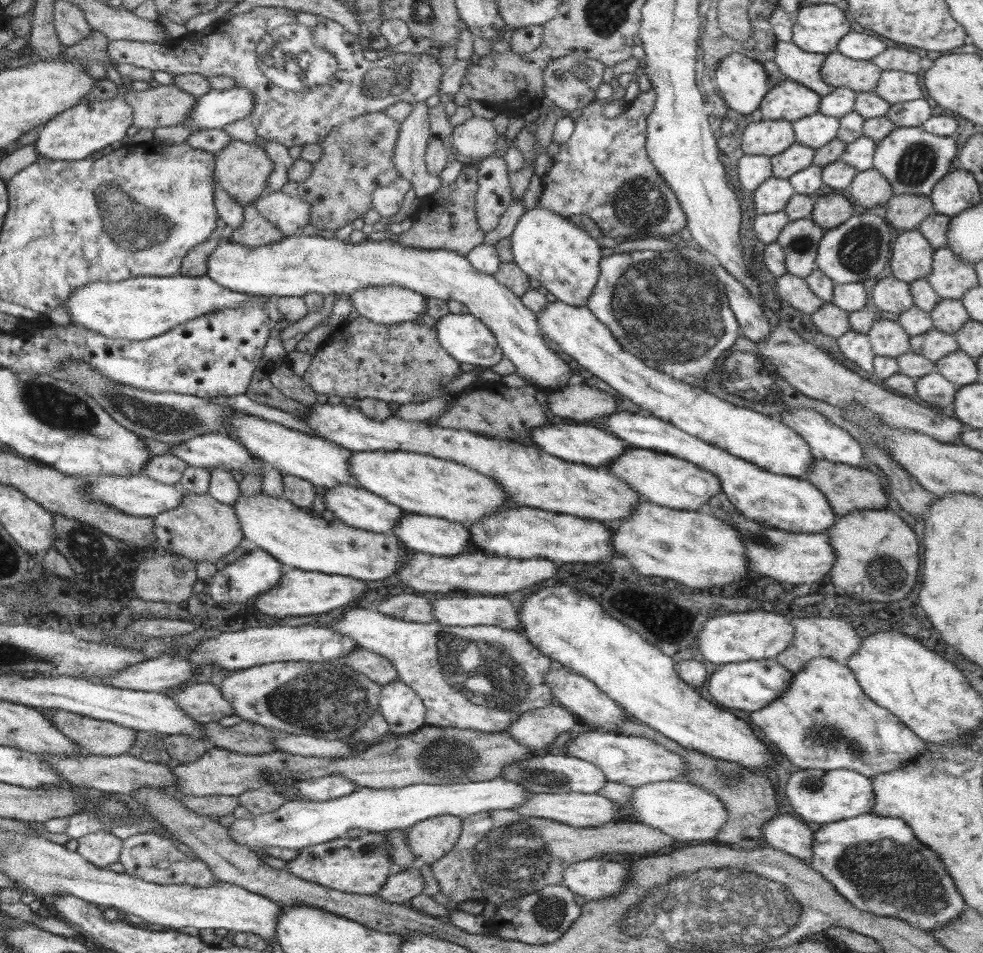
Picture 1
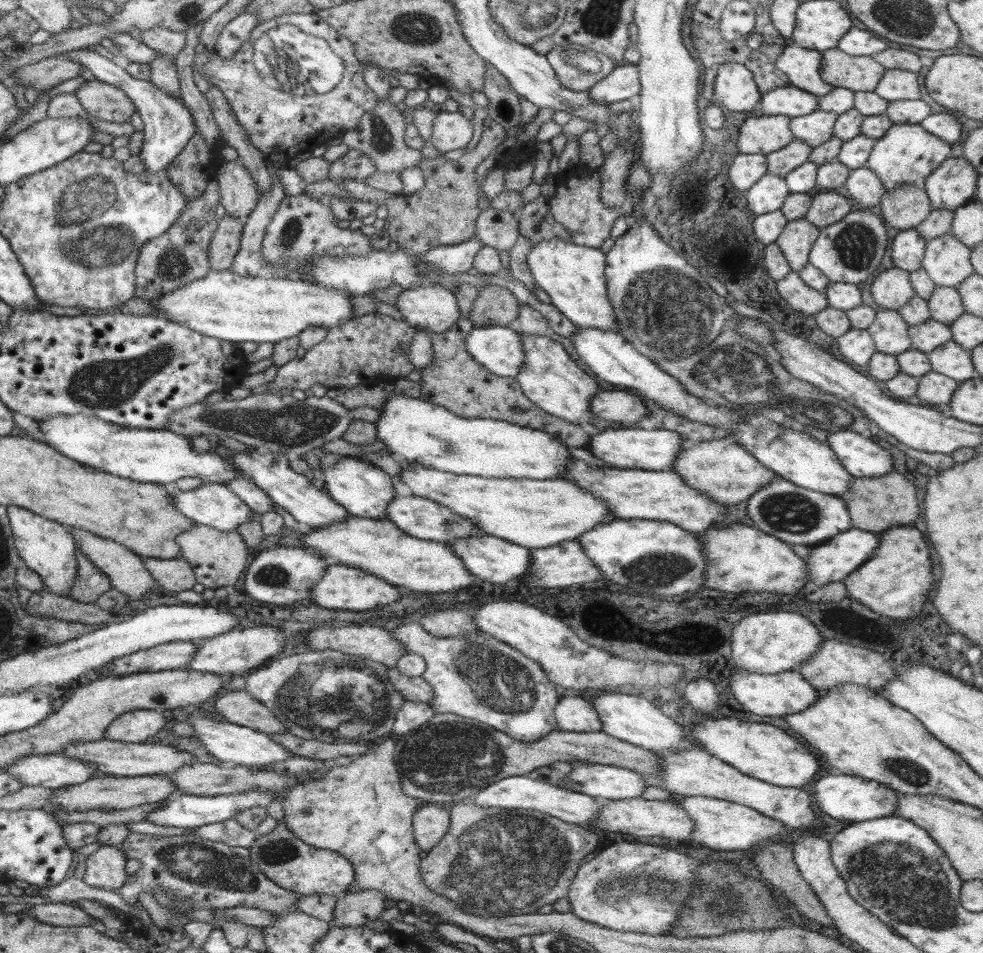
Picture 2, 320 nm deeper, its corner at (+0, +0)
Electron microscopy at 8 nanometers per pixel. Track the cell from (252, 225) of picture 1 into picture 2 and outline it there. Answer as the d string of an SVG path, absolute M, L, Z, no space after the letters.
M226 214L219 220L208 250L209 265L213 270L226 270L232 266L240 250L242 232L247 218L234 218Z

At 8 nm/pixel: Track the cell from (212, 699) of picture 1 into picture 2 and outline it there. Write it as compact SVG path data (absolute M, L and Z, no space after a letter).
M245 690L223 691L217 696L215 705L217 713L231 724L246 726L266 735L287 732L284 724L272 716L272 711Z

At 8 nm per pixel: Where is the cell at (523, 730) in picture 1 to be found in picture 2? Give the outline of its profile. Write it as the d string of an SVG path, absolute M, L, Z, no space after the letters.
M562 694L554 711L558 729L564 732L590 733L600 731L600 718L593 704L584 695Z

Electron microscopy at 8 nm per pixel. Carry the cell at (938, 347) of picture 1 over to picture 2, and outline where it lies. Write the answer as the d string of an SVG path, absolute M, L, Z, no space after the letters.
M929 319L916 326L909 326L912 348L929 353L952 338L950 327L942 322Z

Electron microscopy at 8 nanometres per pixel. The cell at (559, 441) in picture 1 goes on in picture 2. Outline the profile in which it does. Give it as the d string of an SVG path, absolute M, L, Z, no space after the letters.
M639 425L622 429L591 430L591 441L586 449L611 467L621 469L642 469L667 471L673 468L676 457L687 441L679 432L667 429L645 430Z

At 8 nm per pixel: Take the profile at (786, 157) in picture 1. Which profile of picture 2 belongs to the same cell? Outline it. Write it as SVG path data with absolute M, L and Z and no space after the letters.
M795 139L784 148L770 152L770 154L765 155L768 173L786 177L794 168L798 168L798 166L808 161L812 149L813 147L804 141Z

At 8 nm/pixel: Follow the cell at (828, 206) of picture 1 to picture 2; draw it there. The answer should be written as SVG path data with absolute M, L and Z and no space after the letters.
M814 192L811 198L811 208L804 218L814 226L823 228L838 222L852 210L852 201L845 196L833 192Z

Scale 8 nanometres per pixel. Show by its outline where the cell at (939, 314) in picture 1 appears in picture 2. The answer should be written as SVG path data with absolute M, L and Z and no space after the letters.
M937 285L927 303L931 319L948 326L965 313L962 297L954 287Z

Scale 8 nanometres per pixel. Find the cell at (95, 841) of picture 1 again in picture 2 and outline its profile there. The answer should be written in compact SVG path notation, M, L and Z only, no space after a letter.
M102 845L94 853L83 857L83 859L84 864L86 864L83 881L90 886L104 890L119 890L129 876L124 869L128 858L117 846Z

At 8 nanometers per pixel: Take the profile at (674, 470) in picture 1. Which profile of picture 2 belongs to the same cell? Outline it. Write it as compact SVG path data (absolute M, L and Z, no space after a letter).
M734 437L686 444L676 457L672 470L676 471L687 485L727 507L746 502L757 490L777 477L776 473L757 462L751 452L744 450Z

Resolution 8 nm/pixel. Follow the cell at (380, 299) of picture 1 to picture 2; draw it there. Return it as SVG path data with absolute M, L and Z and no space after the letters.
M419 285L404 289L396 308L412 328L441 333L461 318L455 293L442 285Z

